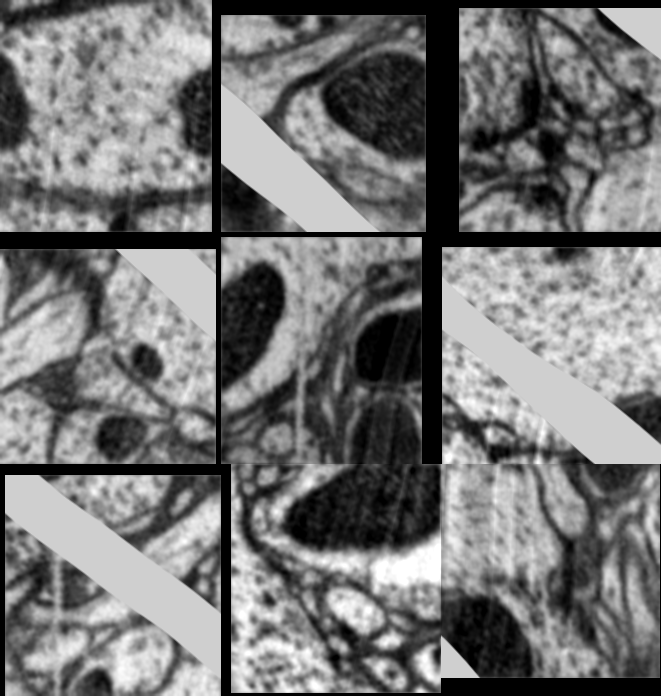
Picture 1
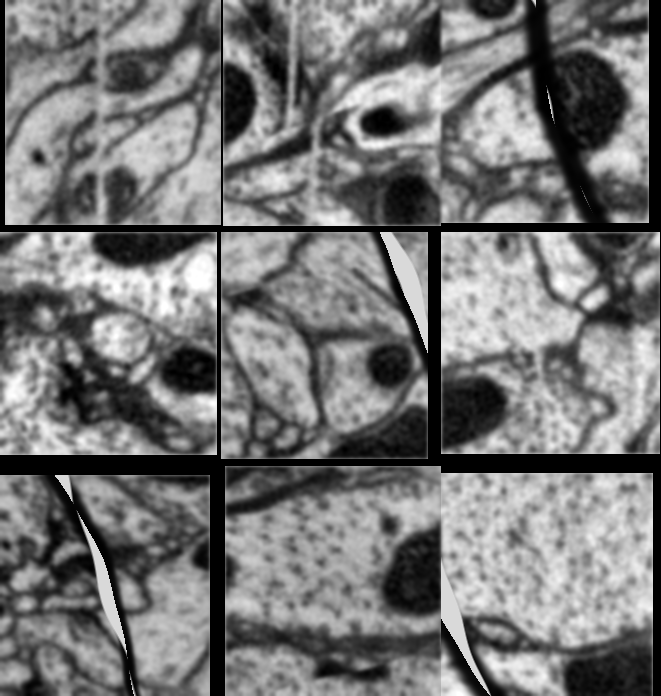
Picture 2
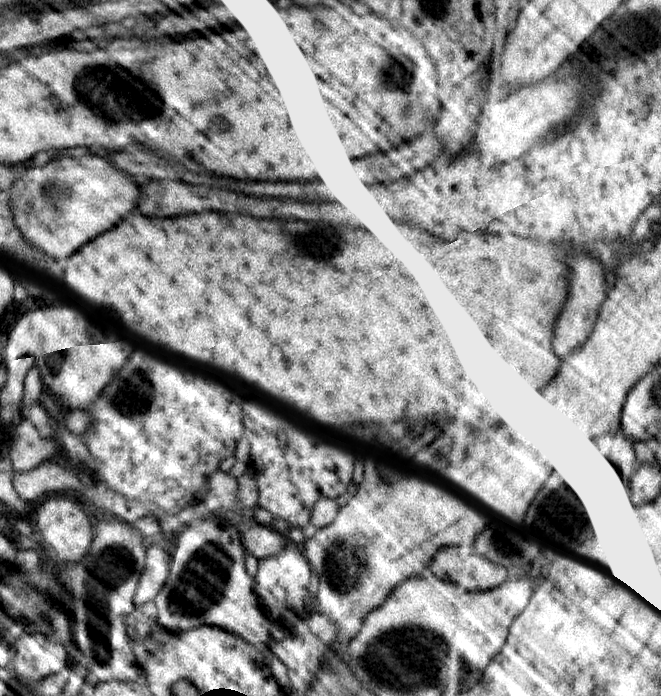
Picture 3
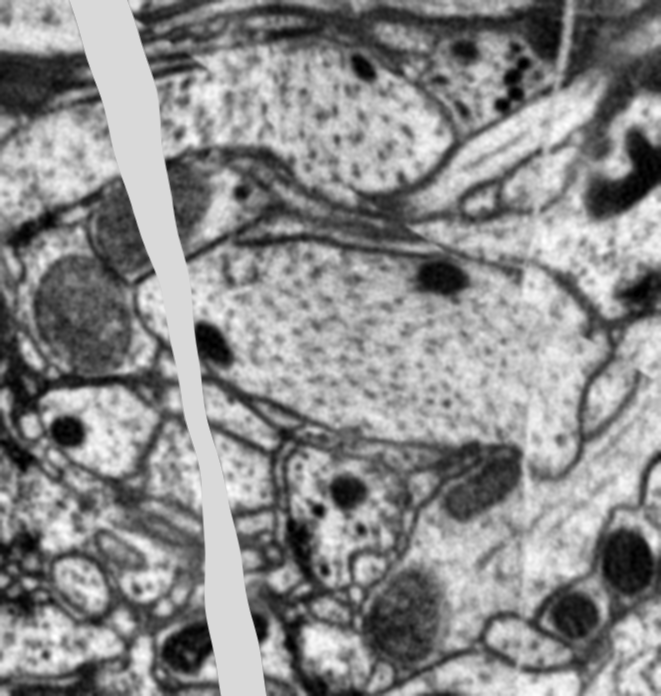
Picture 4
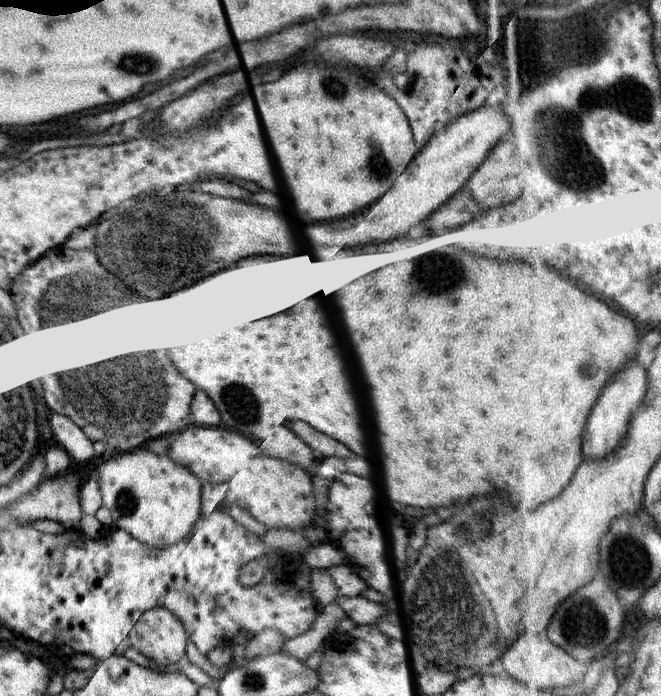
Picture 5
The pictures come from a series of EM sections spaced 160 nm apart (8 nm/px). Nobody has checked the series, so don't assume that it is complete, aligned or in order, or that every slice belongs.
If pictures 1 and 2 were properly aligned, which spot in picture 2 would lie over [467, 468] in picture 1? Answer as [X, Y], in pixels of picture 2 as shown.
[464, 241]

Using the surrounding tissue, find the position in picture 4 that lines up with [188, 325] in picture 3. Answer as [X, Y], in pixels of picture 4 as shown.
[274, 334]

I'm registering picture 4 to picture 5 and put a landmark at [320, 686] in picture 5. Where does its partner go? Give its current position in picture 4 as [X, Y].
[272, 664]

